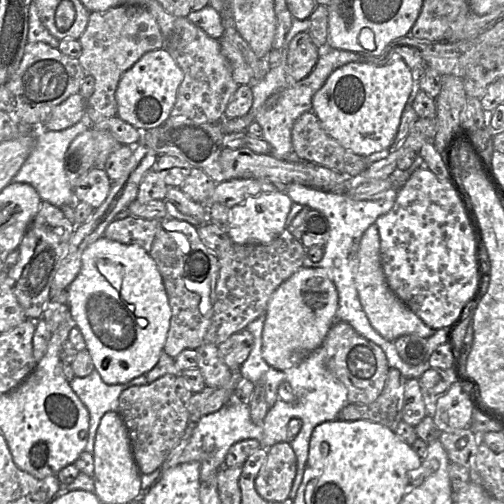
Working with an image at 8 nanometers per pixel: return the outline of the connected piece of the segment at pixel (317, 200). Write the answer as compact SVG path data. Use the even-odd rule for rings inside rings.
M289 184L284 189L294 204L300 204L321 212L329 223L329 238L324 245L324 254L319 262L314 262L312 267L325 268L329 277L334 282L338 292L338 309L336 321L349 323L358 333L375 343L385 352L390 368L395 368L408 379L419 377L429 368L428 364L411 365L402 360L395 348L393 341L385 339L370 324L370 321L361 305L355 285L355 275L358 266L358 253L360 242L365 231L376 220L385 215L395 204L400 188L393 188L377 200L354 200L347 193L323 191L301 184Z

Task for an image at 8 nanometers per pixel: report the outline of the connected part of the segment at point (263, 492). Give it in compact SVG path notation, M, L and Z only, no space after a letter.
M280 442L268 448L267 458L256 479L258 494L267 501L289 498L297 471L297 459L289 442Z

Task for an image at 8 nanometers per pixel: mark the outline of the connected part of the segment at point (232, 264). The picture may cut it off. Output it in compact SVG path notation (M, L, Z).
M284 230L266 244L231 243L219 258L219 276L216 284L216 302L205 341L220 345L266 313L268 302L276 288L303 266L307 249L294 235Z

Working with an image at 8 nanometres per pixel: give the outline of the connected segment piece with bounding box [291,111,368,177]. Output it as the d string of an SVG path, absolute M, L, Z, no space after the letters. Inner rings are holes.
M312 111L297 118L291 137L293 154L302 161L352 177L364 173L368 168L365 158L345 149L332 138Z

